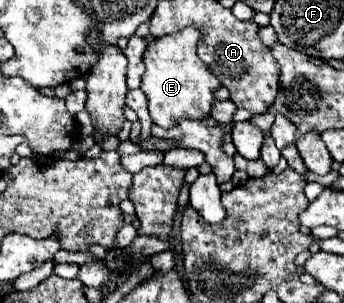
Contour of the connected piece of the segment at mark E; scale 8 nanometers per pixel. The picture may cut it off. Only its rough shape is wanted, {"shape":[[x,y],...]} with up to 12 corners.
{"shape":[[192,27],[152,39],[140,89],[152,121],[206,119],[220,81]]}

